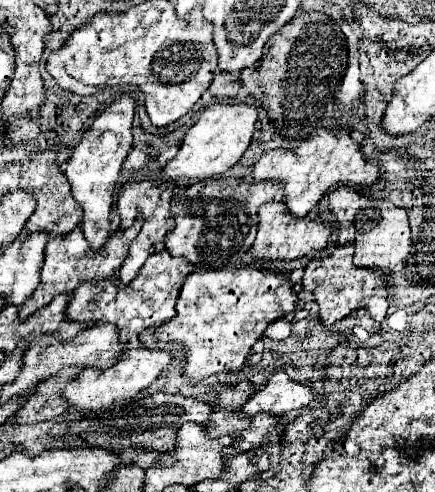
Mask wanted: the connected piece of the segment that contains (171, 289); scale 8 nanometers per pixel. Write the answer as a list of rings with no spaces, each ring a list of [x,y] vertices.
[[[160,248],[144,262],[136,278],[128,284],[122,284],[118,276],[114,276],[112,280],[104,280],[104,284],[80,284],[80,288],[76,288],[70,298],[68,318],[76,322],[86,322],[90,326],[98,322],[112,322],[118,326],[120,340],[128,342],[140,336],[140,332],[150,328],[152,324],[168,322],[176,316],[176,298],[190,272],[192,264],[188,264],[188,260],[174,258],[168,254],[166,248]]]

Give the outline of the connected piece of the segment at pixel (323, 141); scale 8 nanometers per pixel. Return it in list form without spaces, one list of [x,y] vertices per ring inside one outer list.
[[[320,128],[312,136],[300,142],[296,150],[268,150],[262,154],[262,158],[254,164],[254,180],[282,180],[284,182],[284,202],[288,204],[290,212],[294,216],[306,216],[320,198],[336,184],[346,182],[346,186],[372,186],[382,170],[376,168],[376,164],[370,164],[366,156],[362,154],[362,148],[352,140],[348,128]]]

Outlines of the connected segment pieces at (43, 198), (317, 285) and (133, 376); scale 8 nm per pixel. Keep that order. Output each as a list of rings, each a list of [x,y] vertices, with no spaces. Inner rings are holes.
[[[52,156],[52,166],[46,166],[46,174],[42,174],[40,178],[46,178],[44,192],[38,192],[38,206],[34,210],[34,214],[28,218],[26,228],[28,232],[50,232],[50,236],[64,236],[66,232],[70,232],[72,228],[76,228],[80,224],[80,216],[84,216],[84,212],[80,212],[80,206],[76,204],[76,200],[72,198],[70,192],[70,184],[66,180],[66,176],[60,172],[58,164],[56,164],[56,156]]]
[[[336,246],[332,256],[324,260],[312,260],[306,266],[306,276],[302,278],[304,290],[310,290],[316,296],[316,302],[320,304],[320,322],[330,326],[336,320],[342,320],[350,312],[364,308],[365,301],[370,296],[384,296],[380,294],[378,280],[382,278],[378,272],[370,268],[356,268],[353,262],[354,246]],[[376,292],[376,294],[370,294]]]
[[[148,348],[126,350],[124,358],[106,370],[84,368],[82,374],[64,388],[62,396],[70,402],[70,408],[76,408],[76,410],[106,408],[120,398],[132,398],[140,390],[148,388],[170,366],[172,360],[174,360],[174,354],[170,350],[148,350]]]

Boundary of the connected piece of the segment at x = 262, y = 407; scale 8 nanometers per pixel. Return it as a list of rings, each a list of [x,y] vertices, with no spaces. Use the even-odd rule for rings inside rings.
[[[276,372],[260,390],[248,398],[246,404],[238,408],[238,412],[244,412],[248,416],[258,414],[258,412],[268,412],[272,416],[282,416],[294,408],[308,406],[314,400],[314,392],[290,380],[286,372]]]

